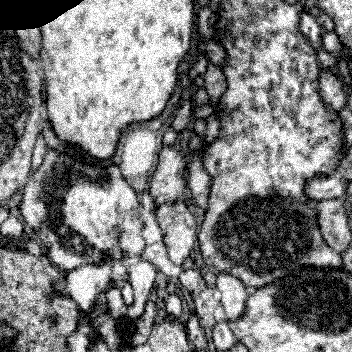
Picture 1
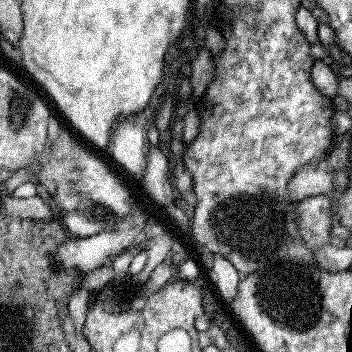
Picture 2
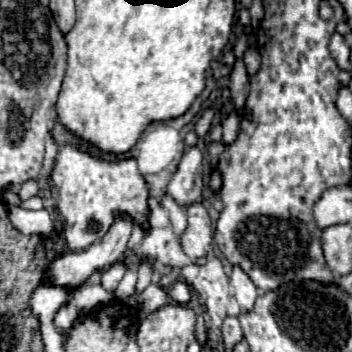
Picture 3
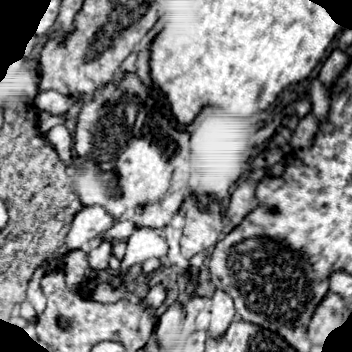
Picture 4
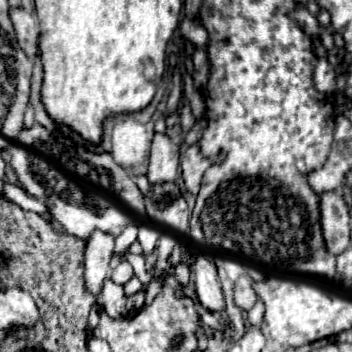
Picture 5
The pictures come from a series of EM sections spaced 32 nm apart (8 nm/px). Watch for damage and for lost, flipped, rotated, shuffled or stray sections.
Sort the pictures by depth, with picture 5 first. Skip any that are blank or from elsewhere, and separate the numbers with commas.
5, 4, 1, 2, 3

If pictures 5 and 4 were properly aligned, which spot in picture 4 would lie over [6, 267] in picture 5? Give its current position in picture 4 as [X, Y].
[8, 185]

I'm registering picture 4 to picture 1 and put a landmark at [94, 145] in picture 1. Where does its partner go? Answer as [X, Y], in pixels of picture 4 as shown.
[176, 108]

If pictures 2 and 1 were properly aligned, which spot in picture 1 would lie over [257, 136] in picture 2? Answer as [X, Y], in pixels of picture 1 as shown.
[273, 143]

